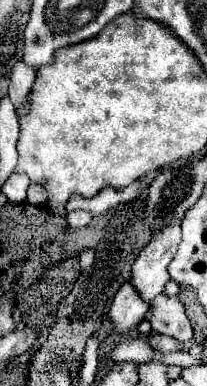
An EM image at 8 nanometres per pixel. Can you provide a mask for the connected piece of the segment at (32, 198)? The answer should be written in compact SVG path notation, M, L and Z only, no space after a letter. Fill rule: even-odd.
M32 183L28 187L28 203L34 203L34 205L42 205L42 203L48 203L48 191L40 185L40 183Z

